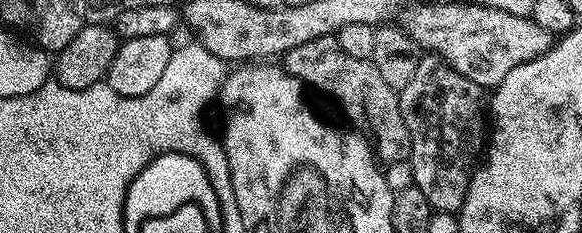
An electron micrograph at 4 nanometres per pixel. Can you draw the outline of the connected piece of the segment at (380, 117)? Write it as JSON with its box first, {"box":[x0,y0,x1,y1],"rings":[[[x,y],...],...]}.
{"box":[283,35,411,165],"rings":[[[328,35],[327,37],[315,37],[311,41],[307,41],[307,45],[295,45],[295,49],[291,49],[284,55],[283,66],[290,75],[296,75],[302,84],[309,86],[310,83],[311,86],[318,87],[323,94],[330,95],[345,110],[346,117],[354,123],[350,124],[369,140],[374,156],[382,164],[388,165],[408,160],[411,133],[407,133],[407,125],[401,116],[398,92],[394,91],[391,85],[387,85],[387,81],[383,81],[383,77],[379,77],[379,69],[375,69],[372,61],[343,53],[337,36]]]}

